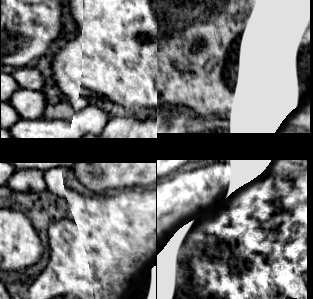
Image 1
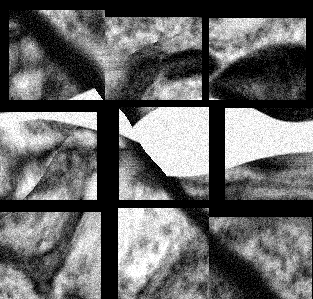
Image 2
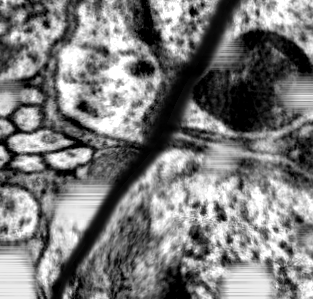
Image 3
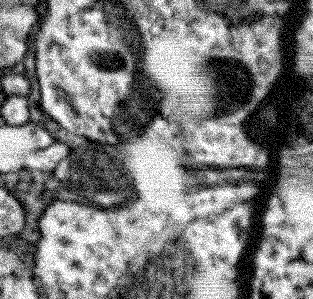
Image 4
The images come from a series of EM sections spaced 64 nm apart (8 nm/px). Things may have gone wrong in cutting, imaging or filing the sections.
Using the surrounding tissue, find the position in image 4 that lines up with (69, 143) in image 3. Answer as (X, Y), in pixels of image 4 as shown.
(55, 140)

